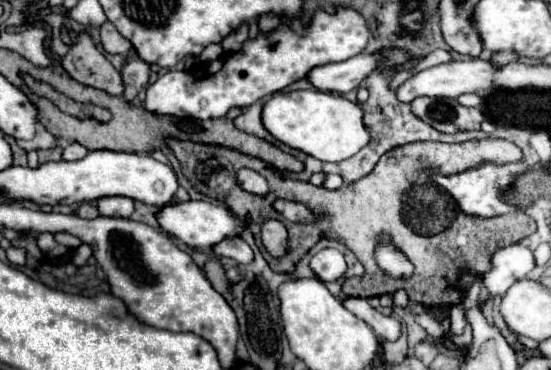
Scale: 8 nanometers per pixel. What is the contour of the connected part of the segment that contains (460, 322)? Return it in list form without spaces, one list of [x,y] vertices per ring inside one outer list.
[[[453,306],[451,312],[449,312],[449,316],[451,316],[453,332],[455,332],[455,334],[461,334],[461,332],[463,332],[463,326],[465,326],[465,312],[463,312],[459,306]]]

